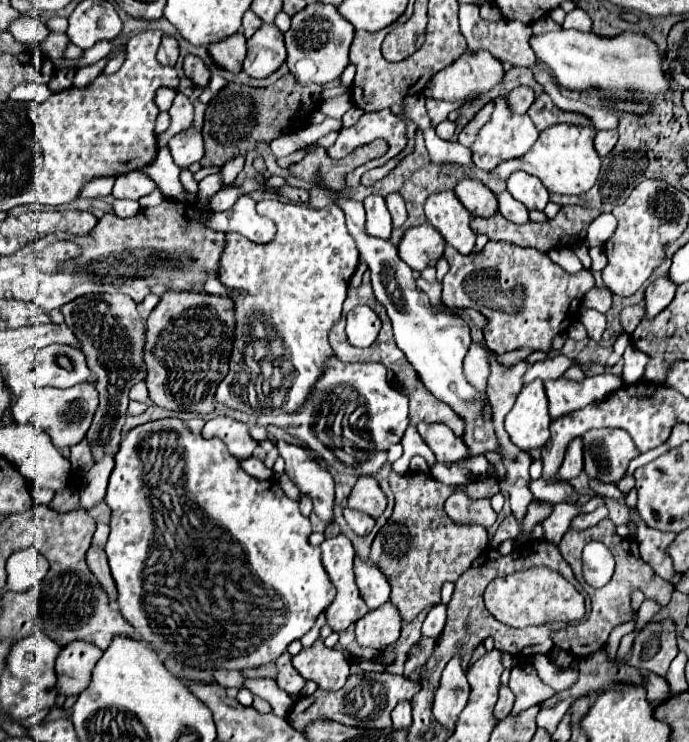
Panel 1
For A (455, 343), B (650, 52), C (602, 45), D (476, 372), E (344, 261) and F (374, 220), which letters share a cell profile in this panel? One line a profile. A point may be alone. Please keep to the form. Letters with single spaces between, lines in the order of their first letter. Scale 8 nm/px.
A
B C
D
E
F

